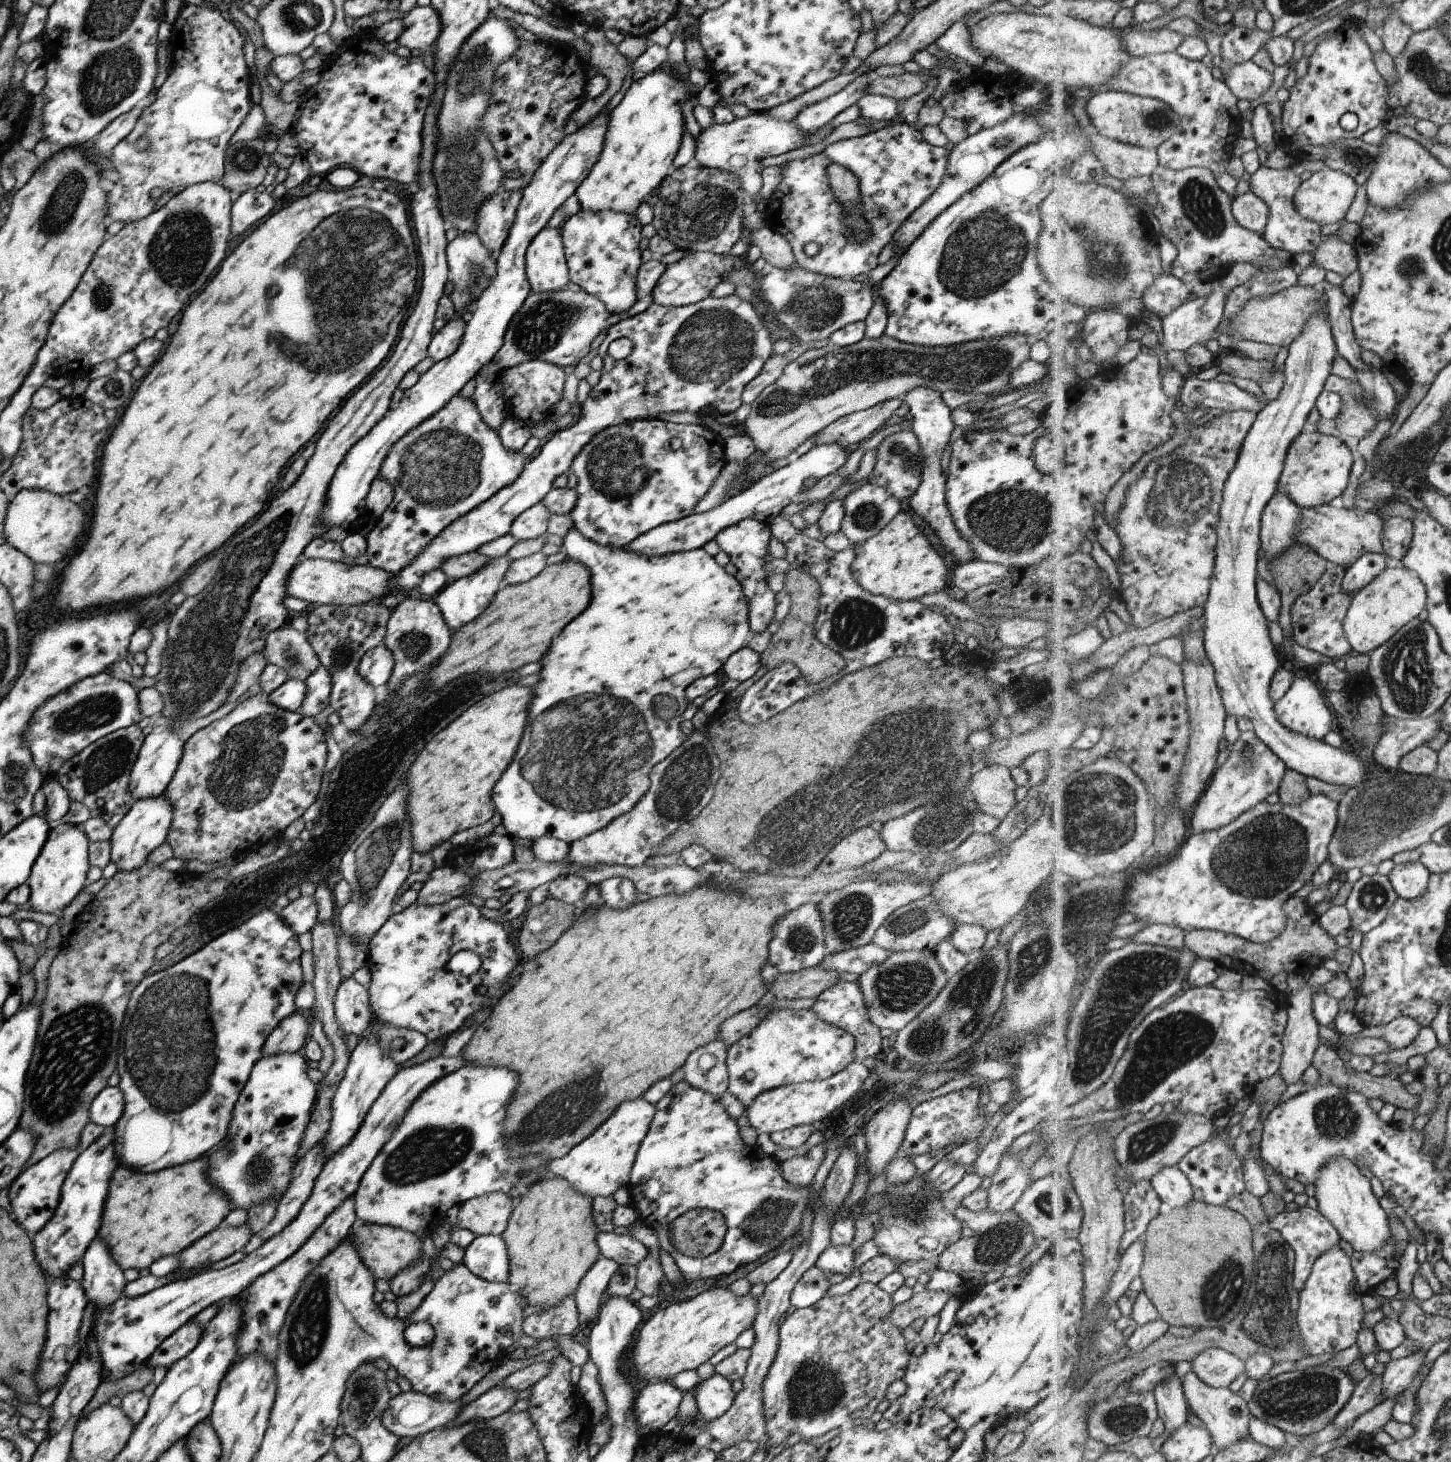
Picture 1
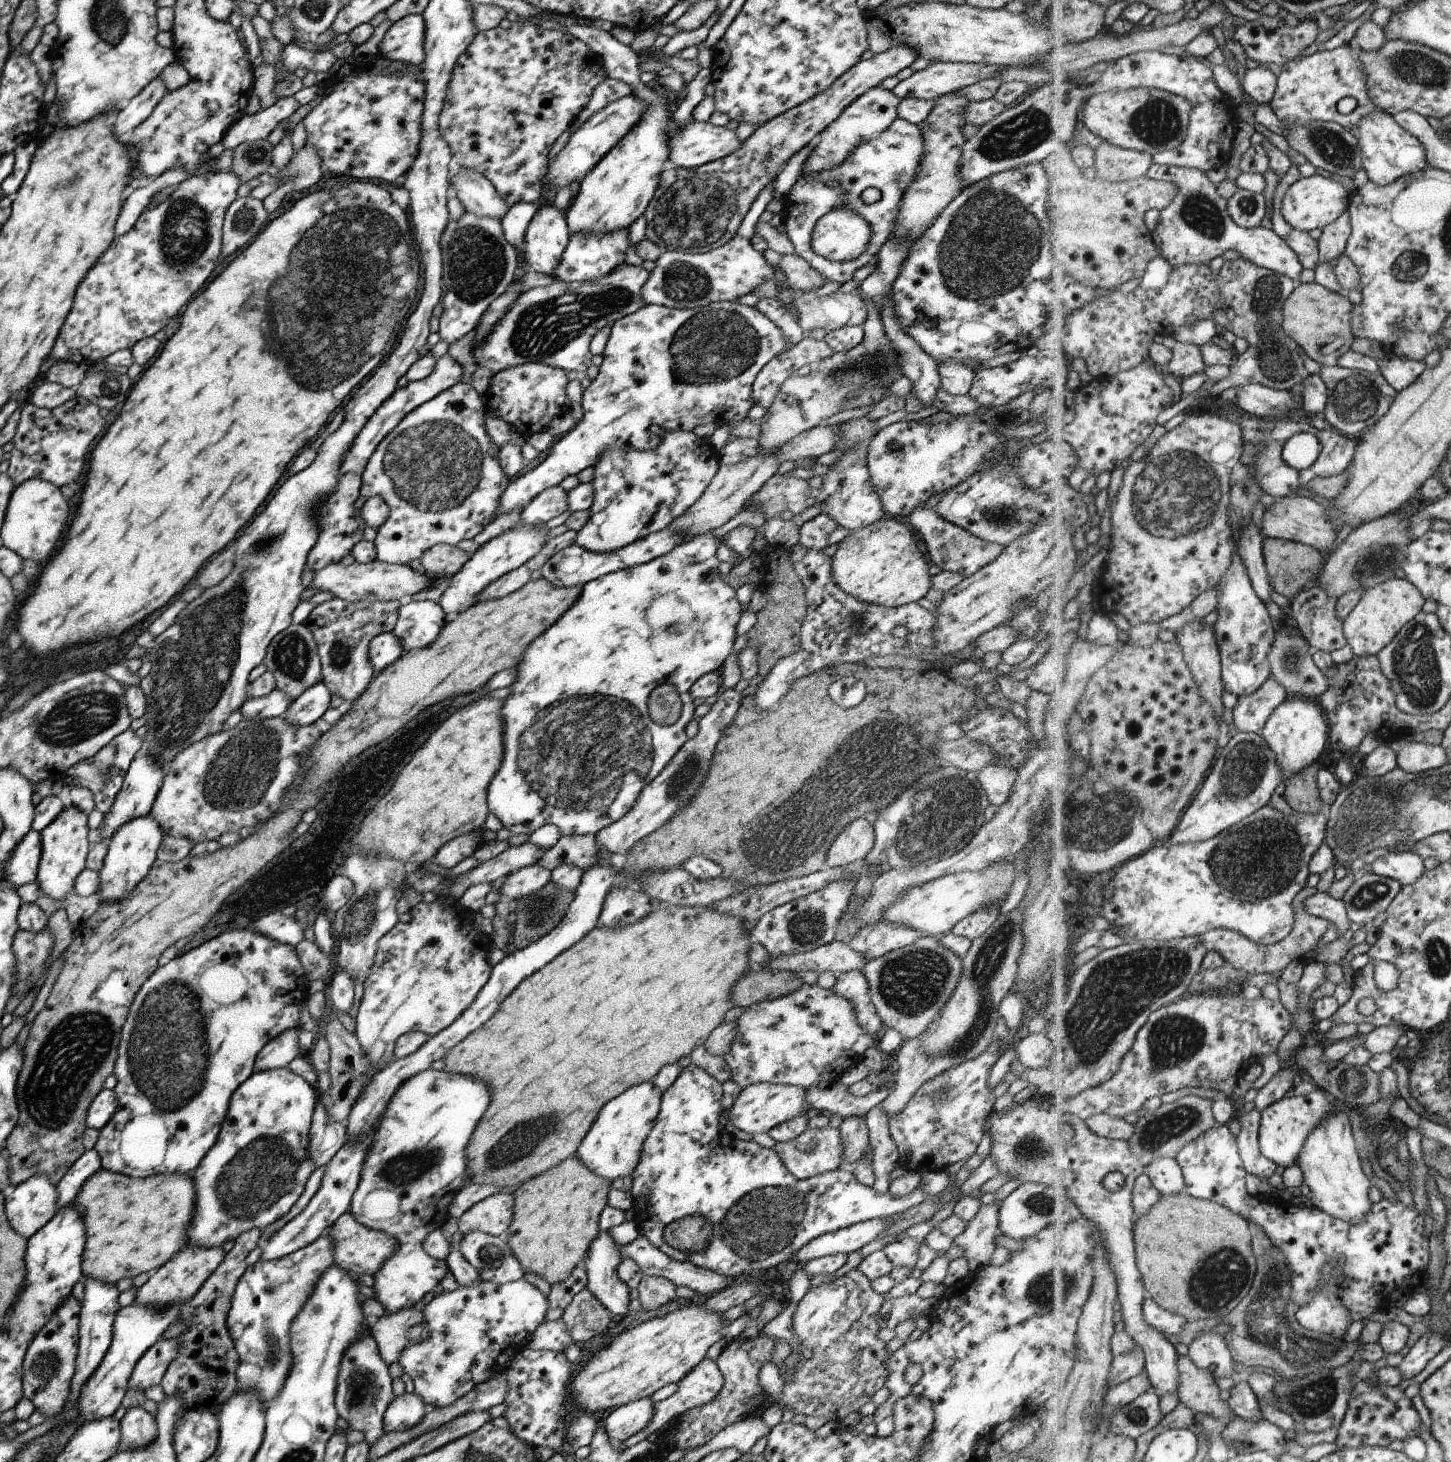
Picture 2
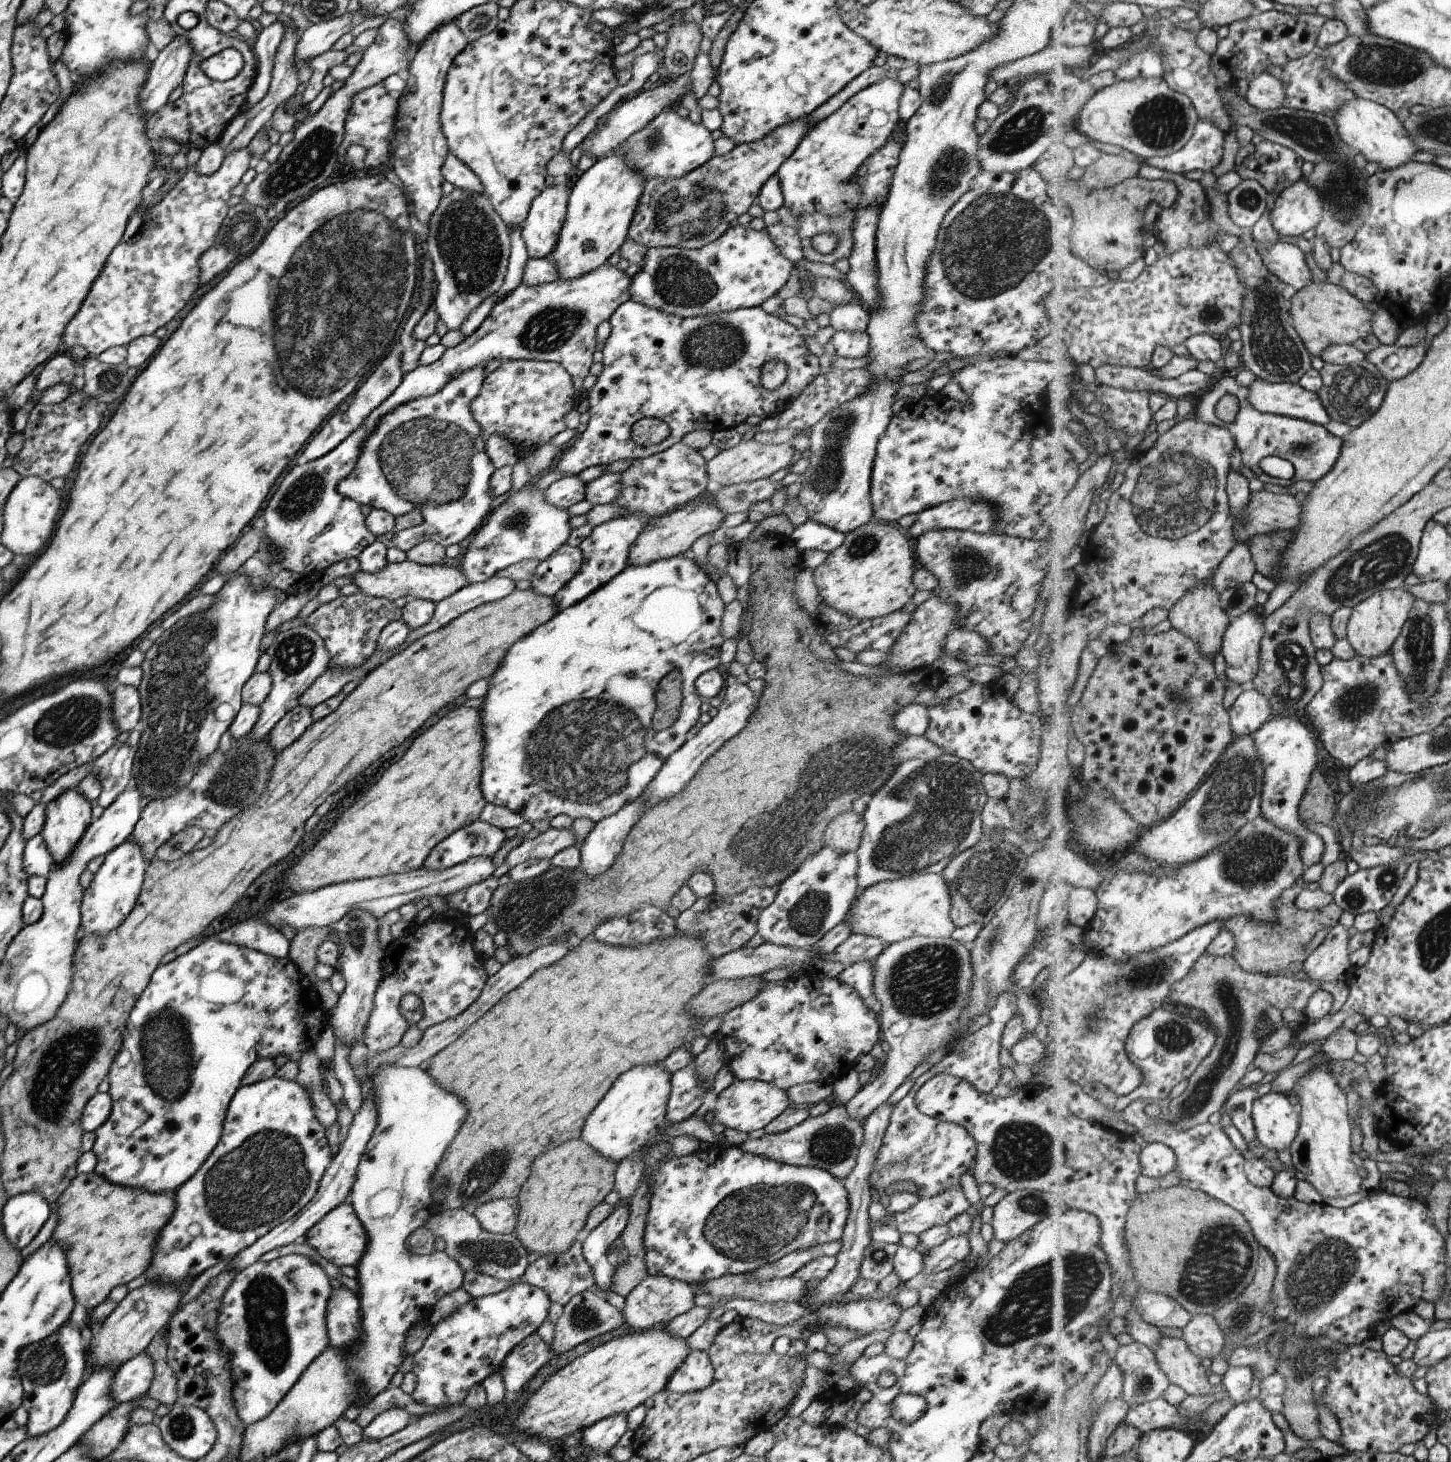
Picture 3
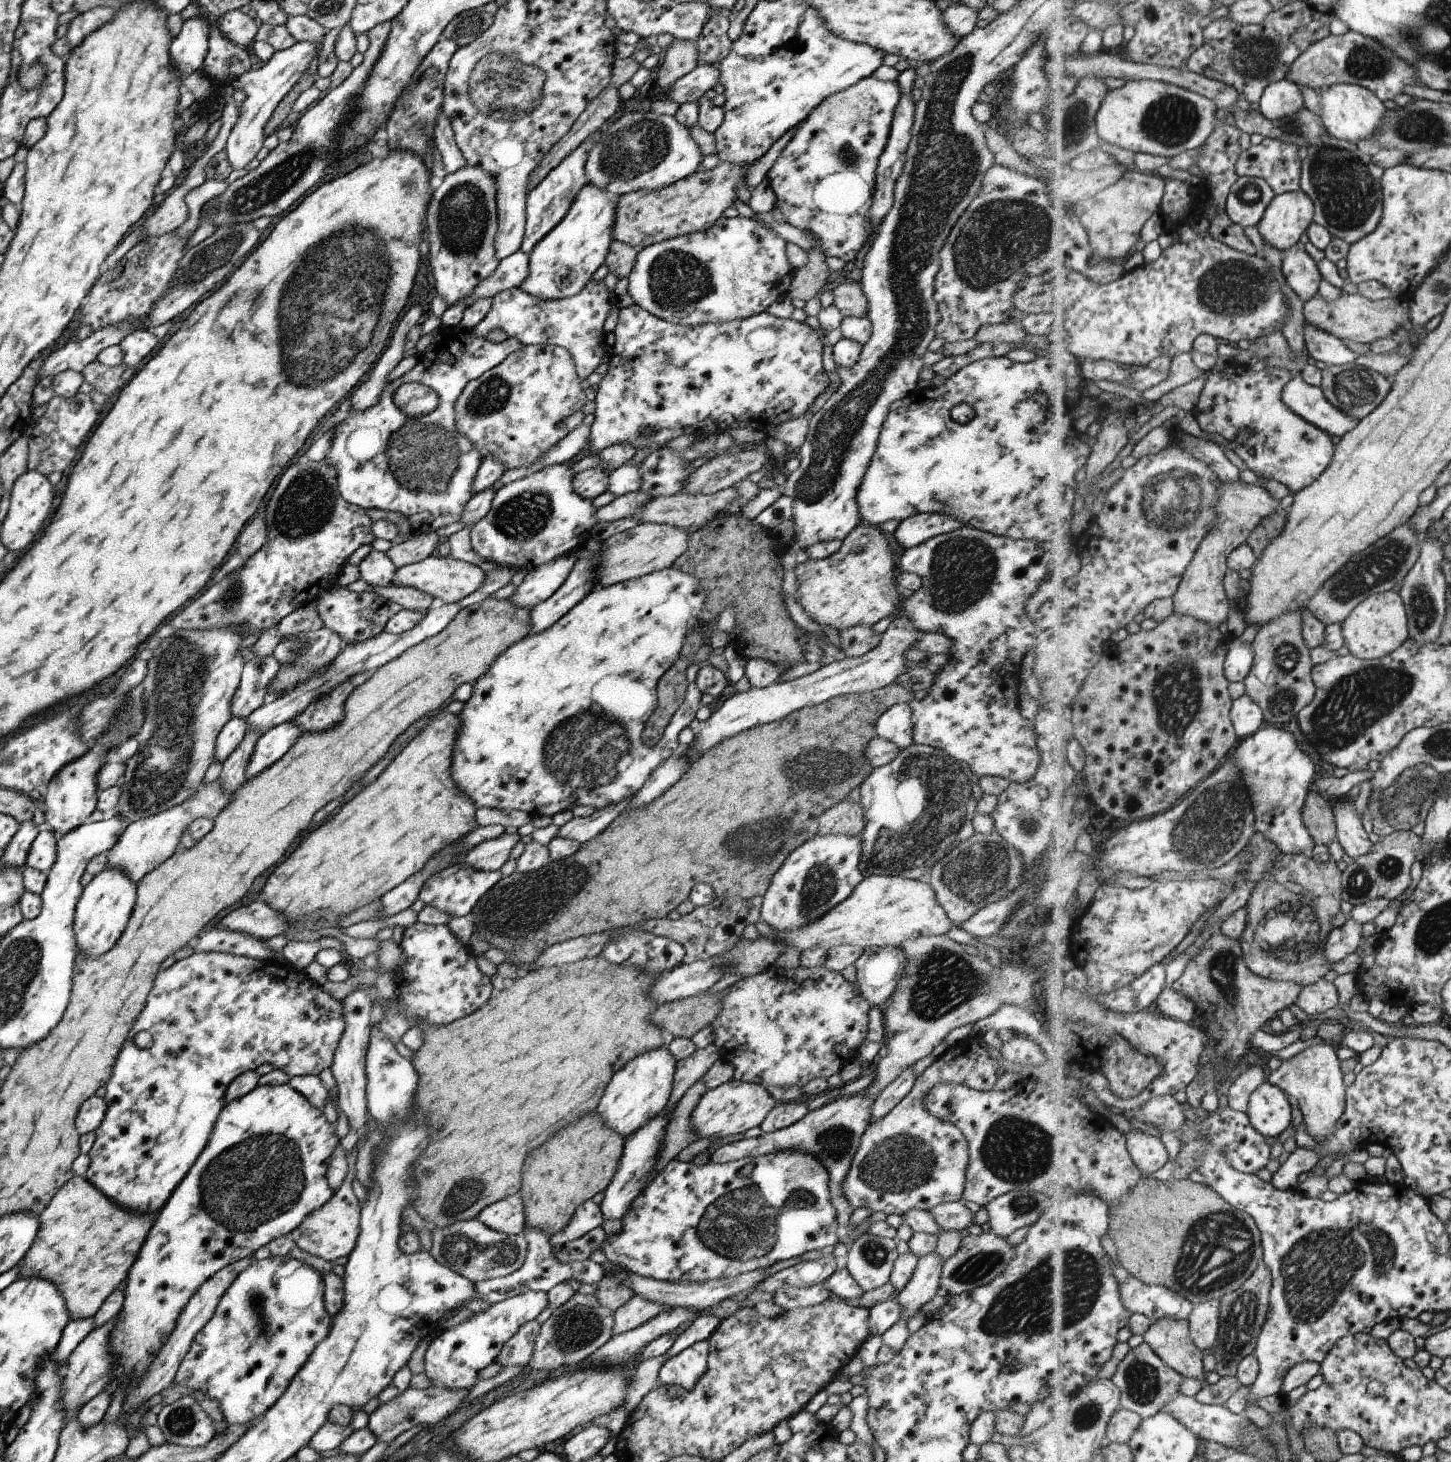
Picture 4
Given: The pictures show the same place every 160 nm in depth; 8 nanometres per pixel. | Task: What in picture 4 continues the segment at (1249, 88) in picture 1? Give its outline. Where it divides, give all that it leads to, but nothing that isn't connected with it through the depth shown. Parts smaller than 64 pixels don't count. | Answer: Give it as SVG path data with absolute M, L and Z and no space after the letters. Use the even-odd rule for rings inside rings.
M1284 79L1271 82L1258 103L1260 112L1268 120L1295 116L1303 107L1303 94L1294 81Z

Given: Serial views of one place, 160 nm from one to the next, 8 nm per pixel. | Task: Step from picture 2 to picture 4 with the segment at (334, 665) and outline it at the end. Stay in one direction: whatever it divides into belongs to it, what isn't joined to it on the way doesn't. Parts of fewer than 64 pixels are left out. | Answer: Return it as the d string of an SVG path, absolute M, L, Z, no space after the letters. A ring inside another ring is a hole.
M332 587L325 592L316 594L316 612L319 620L323 622L323 627L335 632L344 645L353 642L363 642L369 640L371 636L384 631L385 624L389 620L387 601L372 592L349 592L347 588Z

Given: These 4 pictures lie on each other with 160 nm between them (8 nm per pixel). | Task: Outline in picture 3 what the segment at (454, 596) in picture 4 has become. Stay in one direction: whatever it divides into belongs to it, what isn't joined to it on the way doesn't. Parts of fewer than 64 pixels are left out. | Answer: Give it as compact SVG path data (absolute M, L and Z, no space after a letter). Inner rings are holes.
M405 559L400 563L387 563L375 574L363 573L361 570L357 570L351 576L351 583L360 588L361 592L372 597L386 598L390 601L404 596L413 599L427 599L436 603L469 584L463 574L462 568L458 567L455 561L449 560L439 564L420 565Z

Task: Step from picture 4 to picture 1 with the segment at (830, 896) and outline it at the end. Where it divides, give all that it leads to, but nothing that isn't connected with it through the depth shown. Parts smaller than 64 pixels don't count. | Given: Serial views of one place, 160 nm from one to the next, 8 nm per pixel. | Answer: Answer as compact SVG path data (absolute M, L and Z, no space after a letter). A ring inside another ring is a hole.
M805 902L776 918L768 942L767 962L779 973L792 973L807 967L817 967L827 954L823 940L822 918L818 903Z

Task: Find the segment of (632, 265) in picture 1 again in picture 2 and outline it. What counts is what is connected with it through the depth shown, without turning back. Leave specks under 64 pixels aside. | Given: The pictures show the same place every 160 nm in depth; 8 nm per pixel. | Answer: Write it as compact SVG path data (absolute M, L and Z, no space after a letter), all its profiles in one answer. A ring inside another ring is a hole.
M627 229L614 231L602 235L583 235L577 233L568 237L565 250L561 253L557 266L550 276L559 282L570 283L571 281L592 281L609 274L613 267L623 263L623 252L629 246L627 244Z

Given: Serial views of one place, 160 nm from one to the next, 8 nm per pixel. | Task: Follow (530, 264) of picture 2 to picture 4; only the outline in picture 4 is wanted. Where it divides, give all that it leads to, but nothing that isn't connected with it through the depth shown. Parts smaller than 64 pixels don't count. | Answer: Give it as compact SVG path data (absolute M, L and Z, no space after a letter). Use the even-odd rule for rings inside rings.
M581 146L575 148L537 186L529 191L525 202L525 228L520 252L525 252L528 255L535 248L537 242L540 242L541 238L545 238L545 234L549 234L565 217L573 198L586 184L586 175L584 174L586 153L587 150Z

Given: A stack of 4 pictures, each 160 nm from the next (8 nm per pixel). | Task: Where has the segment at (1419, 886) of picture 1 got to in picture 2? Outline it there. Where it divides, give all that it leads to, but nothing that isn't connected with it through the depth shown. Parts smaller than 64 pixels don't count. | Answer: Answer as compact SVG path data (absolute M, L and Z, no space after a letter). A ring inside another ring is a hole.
M1398 847L1397 852L1388 852L1371 864L1371 873L1377 873L1398 880L1402 886L1412 885L1417 882L1425 872L1423 857L1417 851L1408 851Z

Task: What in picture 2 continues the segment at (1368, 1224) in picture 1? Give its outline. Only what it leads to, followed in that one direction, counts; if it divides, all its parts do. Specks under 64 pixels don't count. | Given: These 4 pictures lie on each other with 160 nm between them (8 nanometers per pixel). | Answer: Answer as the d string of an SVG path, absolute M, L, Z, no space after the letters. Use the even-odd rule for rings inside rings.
M1339 1103L1339 1108L1340 1111L1325 1117L1324 1121L1309 1133L1296 1162L1312 1194L1312 1204L1334 1217L1357 1224L1371 1213L1374 1204L1369 1200L1369 1190L1373 1184L1361 1166L1353 1126L1346 1113L1347 1107Z

